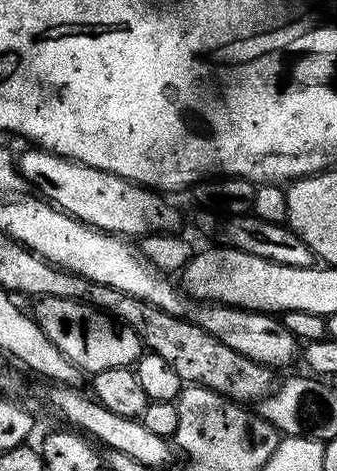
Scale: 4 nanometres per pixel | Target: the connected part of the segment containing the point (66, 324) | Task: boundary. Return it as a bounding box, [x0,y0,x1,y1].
[31,295,143,373]

